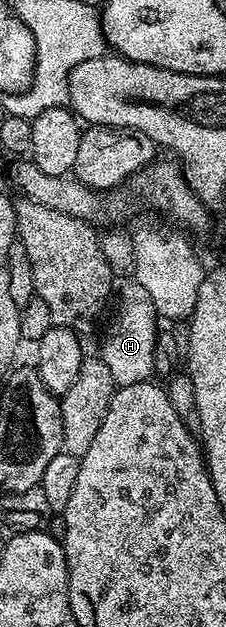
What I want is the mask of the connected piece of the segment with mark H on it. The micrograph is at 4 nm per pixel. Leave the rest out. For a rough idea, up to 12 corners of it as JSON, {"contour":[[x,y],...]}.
{"contour":[[142,285],[122,289],[99,355],[118,386],[154,372],[157,316]]}

